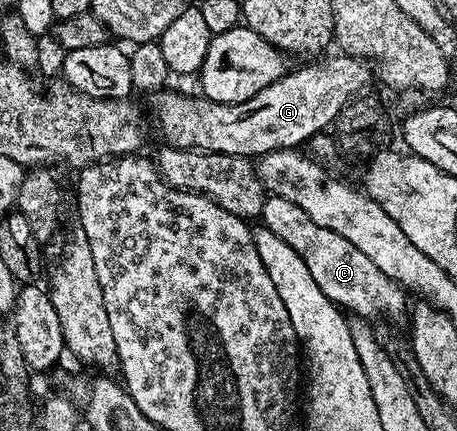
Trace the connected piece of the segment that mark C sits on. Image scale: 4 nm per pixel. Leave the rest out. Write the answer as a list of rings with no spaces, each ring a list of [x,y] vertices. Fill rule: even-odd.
[[[270,195],[262,206],[260,219],[264,227],[270,228],[307,264],[311,278],[315,278],[319,290],[327,294],[338,308],[348,310],[358,317],[365,318],[368,312],[386,312],[389,316],[397,316],[405,308],[407,292],[362,254],[356,246],[351,246],[347,238],[339,238],[335,230],[327,230],[323,226],[315,226],[311,218],[285,198]]]

